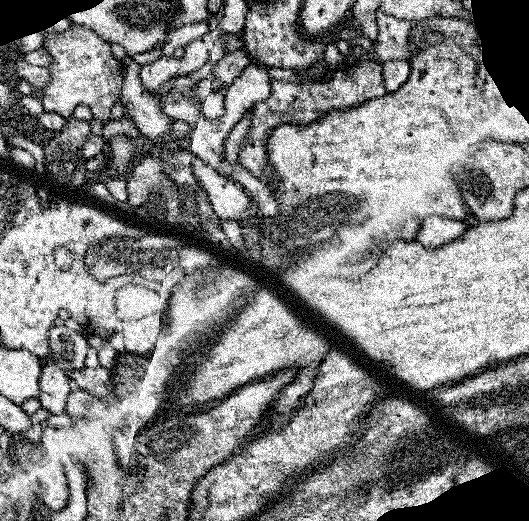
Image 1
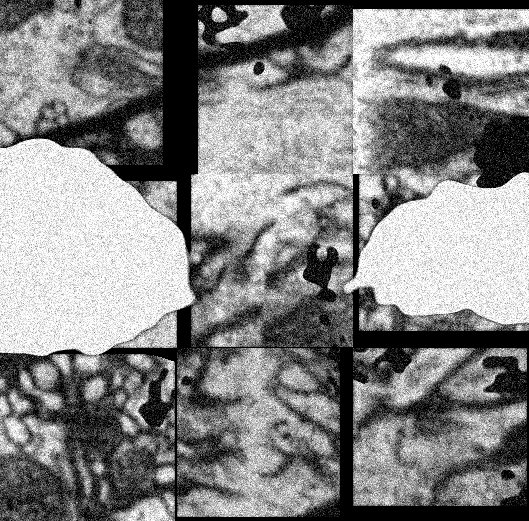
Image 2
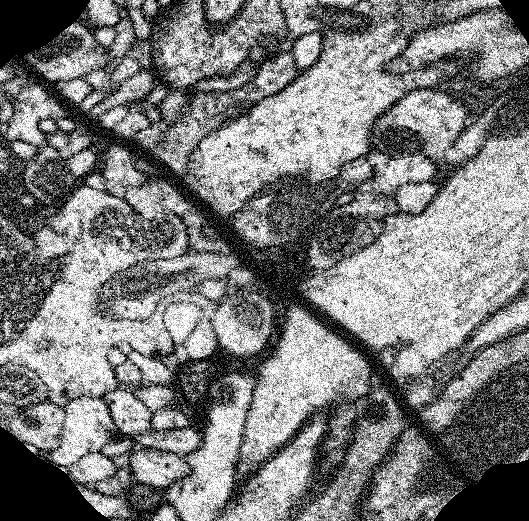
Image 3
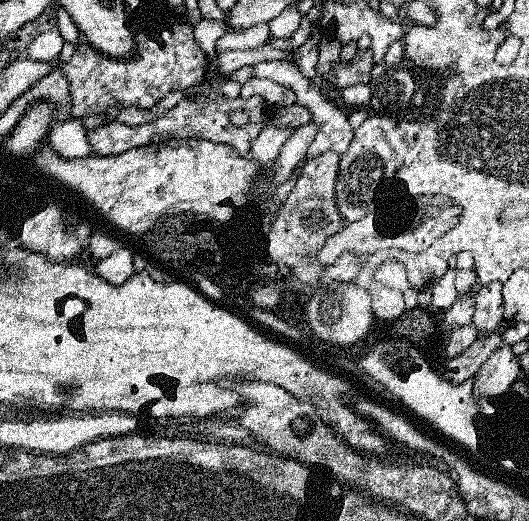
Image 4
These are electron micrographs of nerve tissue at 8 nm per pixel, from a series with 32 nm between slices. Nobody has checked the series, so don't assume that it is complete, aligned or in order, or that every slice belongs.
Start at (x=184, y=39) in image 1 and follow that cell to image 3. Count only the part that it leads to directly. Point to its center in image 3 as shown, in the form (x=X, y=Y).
(x=105, y=36)

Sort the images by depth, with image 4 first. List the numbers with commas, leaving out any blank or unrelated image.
4, 3, 2, 1

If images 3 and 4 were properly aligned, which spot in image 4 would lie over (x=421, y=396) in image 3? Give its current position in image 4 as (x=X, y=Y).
(x=218, y=433)

